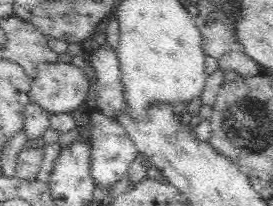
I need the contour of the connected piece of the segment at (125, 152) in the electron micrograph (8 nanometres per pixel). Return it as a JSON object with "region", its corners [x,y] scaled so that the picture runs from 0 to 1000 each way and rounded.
{"region":[[[366,539],[333,553],[337,845],[355,893],[425,893],[469,840],[505,723],[458,621]]]}

